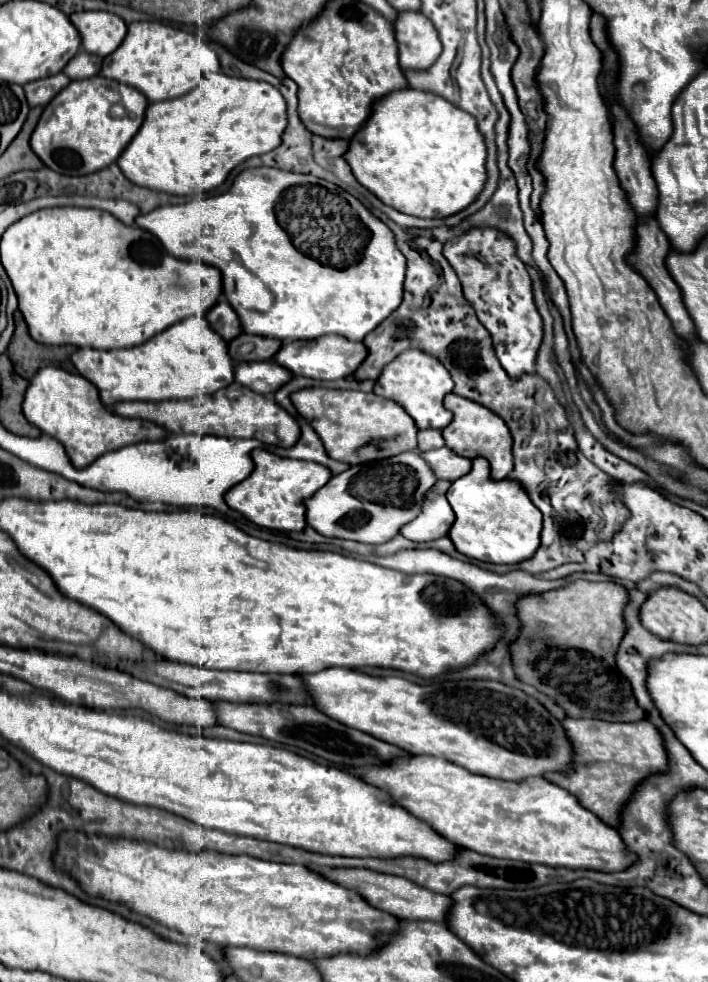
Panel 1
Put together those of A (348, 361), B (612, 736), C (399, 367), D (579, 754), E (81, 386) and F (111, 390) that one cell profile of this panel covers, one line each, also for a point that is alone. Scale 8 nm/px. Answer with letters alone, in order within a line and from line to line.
A
B D
C
E
F

